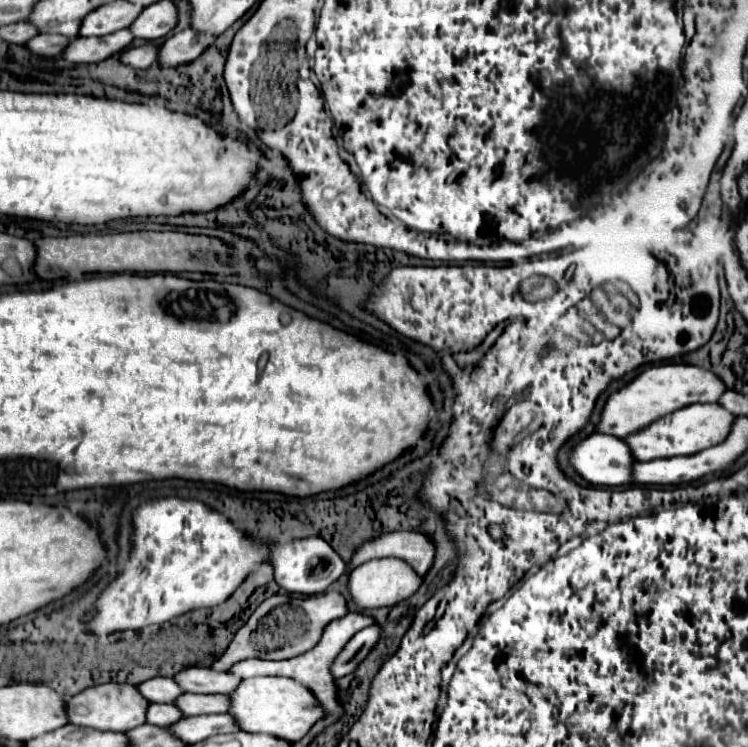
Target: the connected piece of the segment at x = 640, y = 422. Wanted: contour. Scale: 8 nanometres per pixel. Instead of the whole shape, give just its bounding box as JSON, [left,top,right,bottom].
[597,365,727,439]

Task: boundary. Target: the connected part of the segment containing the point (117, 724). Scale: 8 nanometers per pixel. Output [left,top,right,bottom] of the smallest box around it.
[69,683,149,731]

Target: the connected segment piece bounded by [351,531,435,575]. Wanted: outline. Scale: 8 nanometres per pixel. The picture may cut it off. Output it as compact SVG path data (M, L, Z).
M395 531L385 533L369 543L365 543L351 561L351 569L363 565L369 559L381 557L399 557L407 561L419 575L425 575L435 561L435 545L433 541L417 531Z

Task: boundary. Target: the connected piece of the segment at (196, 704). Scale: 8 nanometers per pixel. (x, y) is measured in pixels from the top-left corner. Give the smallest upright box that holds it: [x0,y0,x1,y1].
[177,693,231,717]

